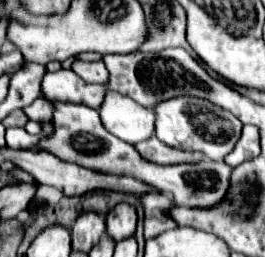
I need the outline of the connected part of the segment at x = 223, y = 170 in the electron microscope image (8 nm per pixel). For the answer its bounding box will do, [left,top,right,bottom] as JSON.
[36,102,232,208]

